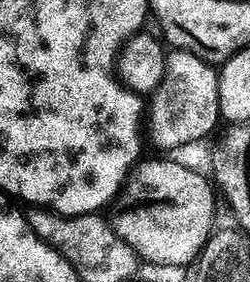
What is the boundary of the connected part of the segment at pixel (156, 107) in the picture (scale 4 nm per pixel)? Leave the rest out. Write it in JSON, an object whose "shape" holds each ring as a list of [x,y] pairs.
{"shape":[[[171,51],[164,78],[148,100],[149,137],[151,134],[163,150],[169,150],[205,141],[205,136],[219,124],[218,68],[191,52]]]}

